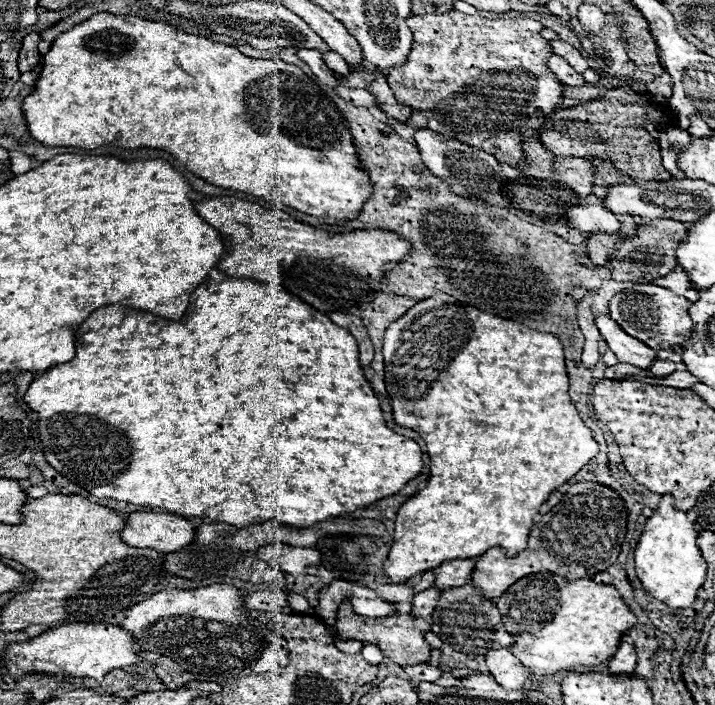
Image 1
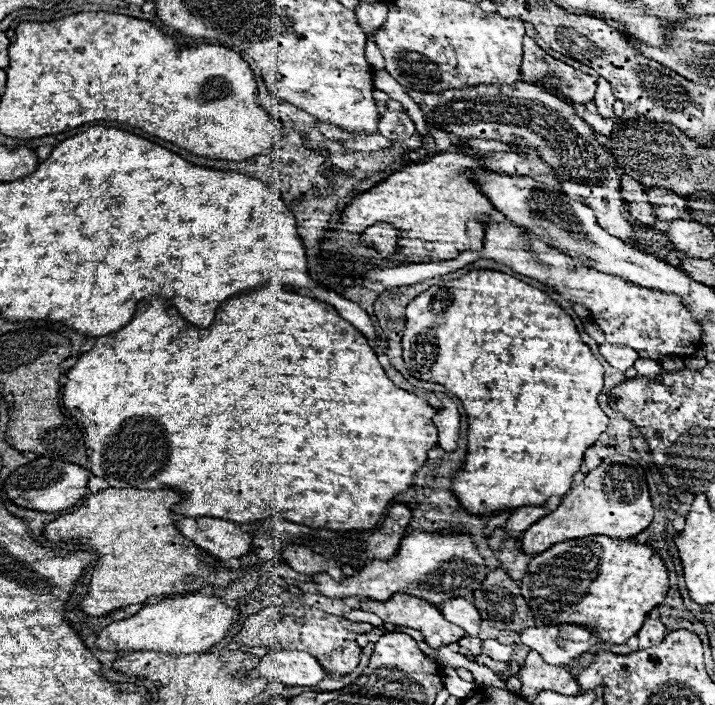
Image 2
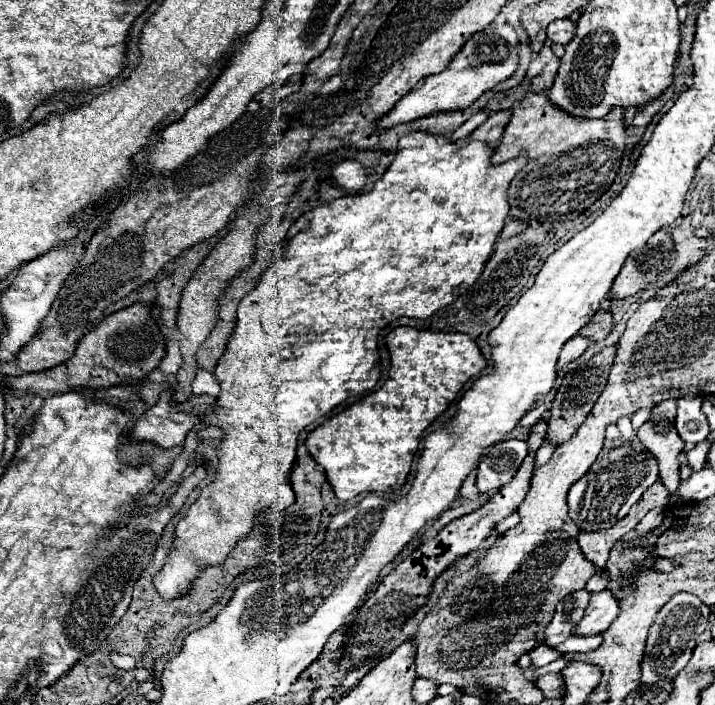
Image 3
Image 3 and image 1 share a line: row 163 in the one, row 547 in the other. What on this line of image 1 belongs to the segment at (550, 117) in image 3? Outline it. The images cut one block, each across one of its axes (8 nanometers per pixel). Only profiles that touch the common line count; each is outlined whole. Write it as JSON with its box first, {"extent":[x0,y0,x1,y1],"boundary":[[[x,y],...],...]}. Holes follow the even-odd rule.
{"extent":[472,480,628,598],"boundary":[[[582,480],[572,484],[566,496],[532,528],[526,550],[516,556],[506,556],[500,546],[486,550],[476,560],[472,584],[480,584],[484,596],[500,598],[512,582],[532,572],[560,572],[560,576],[568,576],[570,580],[576,580],[576,576],[594,576],[616,562],[626,524],[628,508],[620,494],[600,482]]]}

